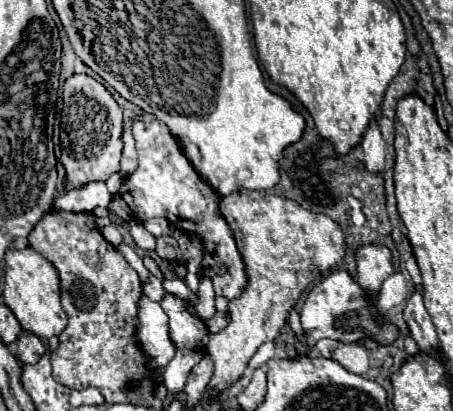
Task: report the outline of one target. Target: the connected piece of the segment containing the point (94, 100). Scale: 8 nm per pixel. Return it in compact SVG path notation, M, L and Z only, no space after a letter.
M74 74L64 82L62 92L64 108L60 116L60 142L62 142L62 166L66 178L76 188L94 182L108 180L120 172L122 156L122 108L112 94L94 78L86 74Z

